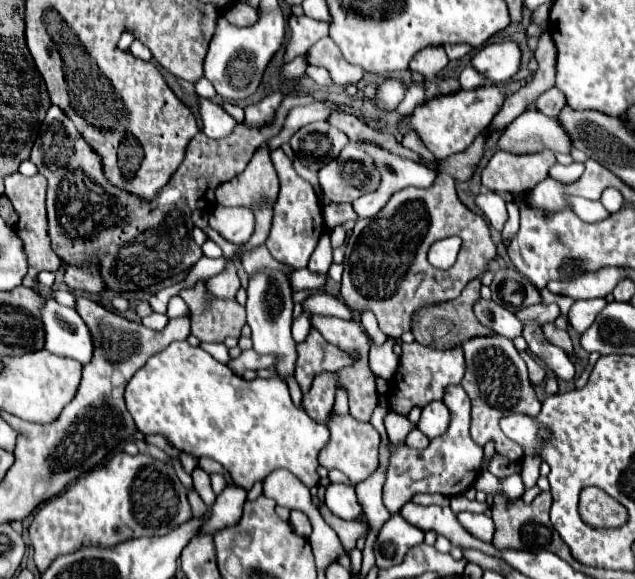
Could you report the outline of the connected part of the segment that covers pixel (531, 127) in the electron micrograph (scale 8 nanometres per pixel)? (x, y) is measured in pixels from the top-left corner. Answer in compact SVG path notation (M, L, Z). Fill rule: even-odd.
M529 109L515 117L497 139L497 151L511 155L531 155L545 149L553 153L571 153L573 143L561 121L539 109Z

